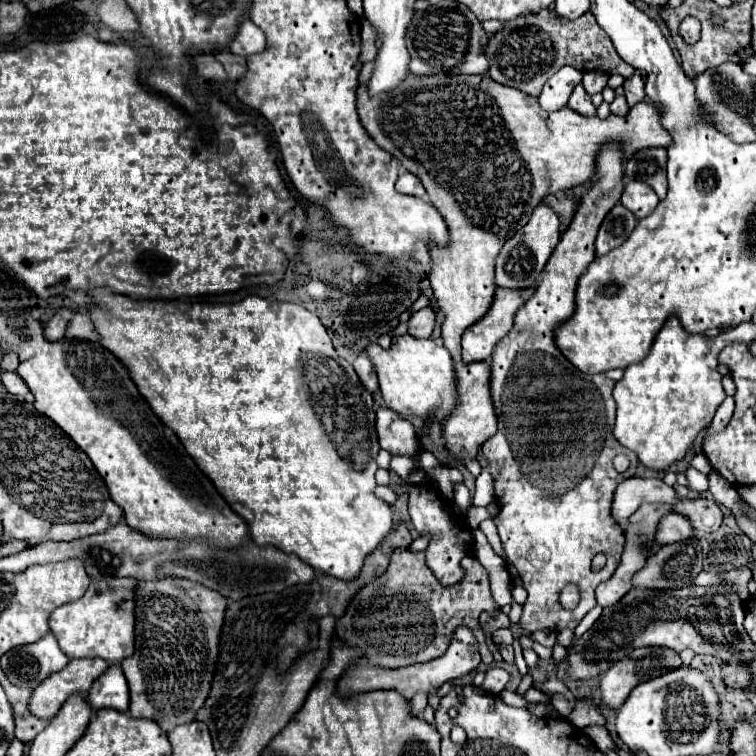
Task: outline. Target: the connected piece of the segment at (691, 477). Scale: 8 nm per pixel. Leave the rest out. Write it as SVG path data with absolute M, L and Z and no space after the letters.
M688 468L686 470L686 480L688 480L688 490L706 491L708 488L708 478L706 474L698 472L696 468Z

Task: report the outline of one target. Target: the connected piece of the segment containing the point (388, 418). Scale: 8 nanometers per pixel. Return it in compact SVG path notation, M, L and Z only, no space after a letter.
M380 408L376 412L376 432L380 446L388 450L392 456L414 458L416 454L422 452L420 438L412 422L404 420L390 408Z

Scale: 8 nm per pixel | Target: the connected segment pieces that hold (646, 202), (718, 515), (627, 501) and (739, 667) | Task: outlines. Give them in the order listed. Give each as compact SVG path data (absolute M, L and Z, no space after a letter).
M628 182L624 186L620 202L636 218L644 218L644 216L648 216L648 214L654 212L654 208L658 206L660 200L656 198L656 194L652 192L650 186L644 186L644 182Z
M698 498L690 502L680 502L680 506L676 506L676 512L684 514L700 532L714 532L722 524L722 510L714 500Z
M626 478L618 484L612 500L612 518L616 522L628 520L630 514L644 502L674 502L678 496L674 488L666 486L660 478Z
M730 660L726 666L722 666L722 676L726 686L730 688L748 688L750 684L750 672L744 668L746 662L742 660Z

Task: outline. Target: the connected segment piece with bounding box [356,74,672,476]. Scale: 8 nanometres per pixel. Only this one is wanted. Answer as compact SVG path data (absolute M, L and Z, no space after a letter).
M410 74L408 82L384 98L368 98L366 86L360 86L356 92L356 110L362 126L370 138L388 154L392 154L408 172L420 178L424 184L432 206L442 214L450 230L450 246L444 250L430 250L434 260L430 272L430 286L438 302L438 310L444 314L442 322L442 340L448 352L452 354L456 366L456 378L460 382L460 410L444 422L446 446L464 460L472 476L480 474L480 464L476 460L478 448L496 434L496 410L490 392L490 360L464 364L460 356L462 334L486 316L494 302L496 282L494 282L494 262L500 254L504 242L510 238L514 226L524 226L536 208L536 204L550 192L566 190L584 184L596 174L598 152L606 144L618 144L624 158L632 158L644 148L668 148L672 144L670 132L660 124L662 112L652 102L640 102L626 116L614 116L600 120L598 116L584 118L570 108L556 112L546 112L540 108L538 98L528 96L516 88L502 86L490 76L428 76L420 78Z

